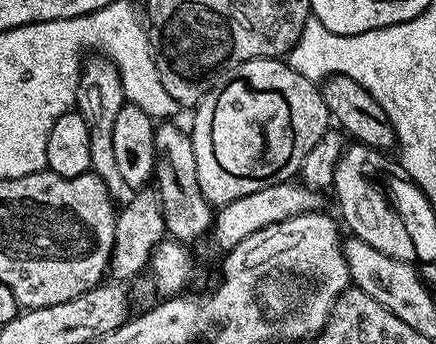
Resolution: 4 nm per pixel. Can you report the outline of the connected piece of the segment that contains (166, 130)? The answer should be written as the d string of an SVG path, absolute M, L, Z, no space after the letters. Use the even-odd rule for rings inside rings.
M161 123L155 131L155 151L157 168L155 170L155 192L161 201L161 214L165 220L165 232L174 241L194 243L208 234L215 220L214 206L203 195L199 187L199 175L195 171L195 151L193 139L177 123Z

